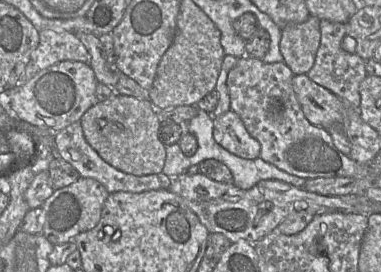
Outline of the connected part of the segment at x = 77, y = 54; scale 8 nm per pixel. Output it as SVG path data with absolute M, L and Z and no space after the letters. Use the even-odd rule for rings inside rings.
M40 30L39 44L31 53L30 60L16 87L21 87L41 70L61 61L77 61L89 64L90 54L72 32Z

